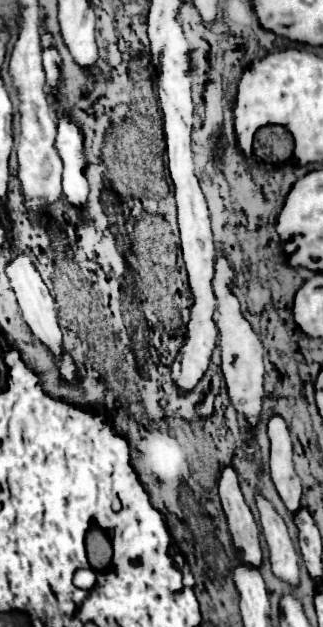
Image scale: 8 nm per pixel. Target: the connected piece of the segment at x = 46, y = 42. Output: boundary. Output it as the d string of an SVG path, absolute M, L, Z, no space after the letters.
M42 35L42 45L44 45L44 71L46 71L46 81L48 81L48 85L50 85L50 89L52 89L52 95L56 95L58 97L58 91L56 91L56 87L58 87L58 65L60 65L60 55L58 55L58 51L52 47L52 39L50 39L50 35Z

